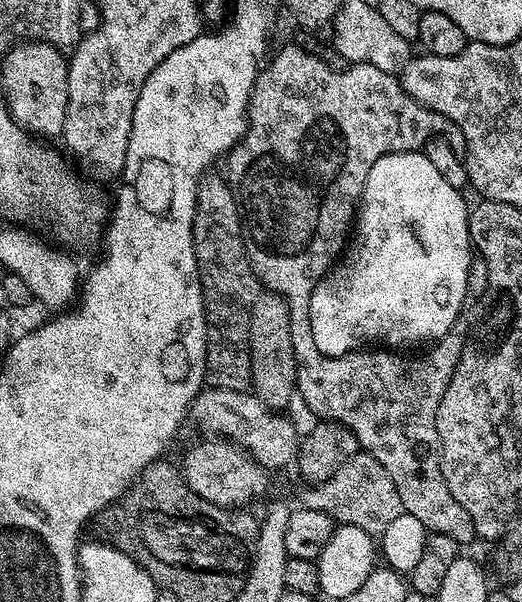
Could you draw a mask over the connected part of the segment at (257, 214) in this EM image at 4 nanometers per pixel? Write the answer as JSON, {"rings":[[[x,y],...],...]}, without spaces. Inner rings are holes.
{"rings":[[[283,45],[273,57],[274,53],[260,68],[259,78],[251,89],[247,104],[247,129],[242,139],[226,154],[225,180],[239,204],[243,242],[255,278],[264,290],[282,297],[291,312],[289,331],[293,337],[298,396],[303,396],[308,411],[316,413],[316,418],[341,423],[357,435],[360,450],[373,455],[373,459],[389,471],[389,479],[393,479],[393,487],[397,487],[397,495],[401,495],[403,512],[413,515],[413,519],[421,519],[423,526],[432,534],[440,533],[459,545],[467,545],[476,540],[475,528],[473,519],[469,519],[469,511],[453,499],[443,478],[437,439],[437,407],[445,395],[445,387],[449,387],[449,379],[467,342],[465,317],[480,310],[489,287],[489,271],[485,263],[480,259],[472,260],[463,300],[464,316],[456,319],[451,331],[432,344],[431,353],[424,357],[398,357],[395,351],[352,351],[340,357],[330,357],[317,351],[311,320],[304,315],[317,283],[340,260],[348,244],[347,232],[350,229],[352,232],[357,206],[373,163],[386,153],[422,150],[432,137],[444,137],[449,147],[463,151],[467,147],[465,135],[461,135],[461,131],[452,121],[445,119],[445,115],[416,103],[403,90],[402,80],[395,73],[381,71],[381,67],[348,64],[343,67],[347,69],[330,69],[321,58],[306,53],[299,45]]]}

